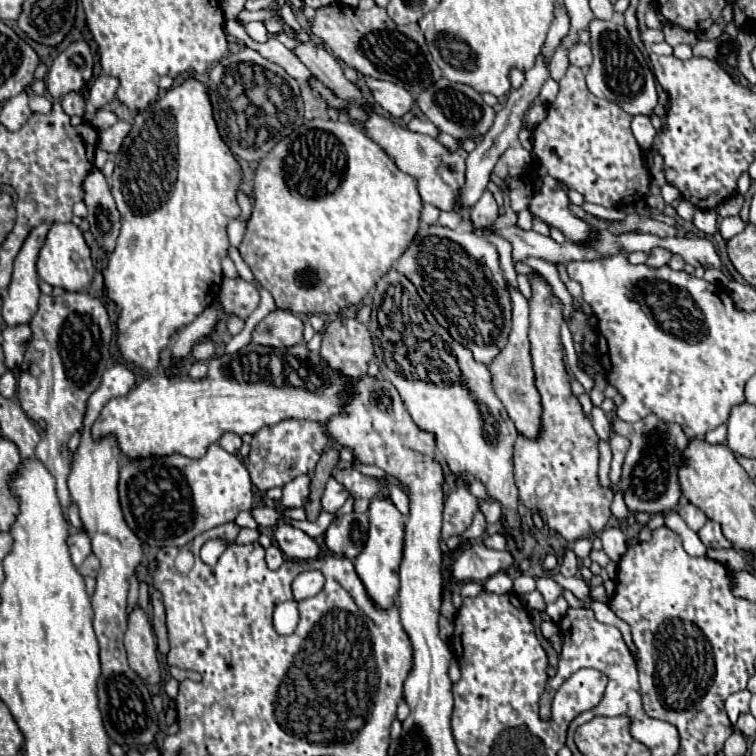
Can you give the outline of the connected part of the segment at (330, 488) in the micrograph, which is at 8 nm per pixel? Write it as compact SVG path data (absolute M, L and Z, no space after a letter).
M331 477L331 479L327 481L325 493L323 493L323 497L321 497L321 507L323 507L323 511L335 515L335 513L345 505L345 501L347 501L345 487Z

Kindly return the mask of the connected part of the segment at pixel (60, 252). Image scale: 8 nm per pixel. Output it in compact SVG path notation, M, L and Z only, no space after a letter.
M53 223L47 239L41 247L39 261L37 261L37 273L43 281L47 281L53 287L63 287L67 291L83 291L93 281L93 261L91 261L91 249L87 247L81 229L75 223Z

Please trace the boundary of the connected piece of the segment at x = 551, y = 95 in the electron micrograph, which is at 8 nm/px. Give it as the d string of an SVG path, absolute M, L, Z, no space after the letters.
M547 79L545 85L543 85L543 89L541 89L541 95L539 95L541 103L543 105L551 105L555 101L555 97L557 97L557 91L559 91L559 85L553 79Z

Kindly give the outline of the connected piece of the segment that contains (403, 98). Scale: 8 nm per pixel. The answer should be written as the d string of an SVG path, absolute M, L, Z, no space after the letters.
M367 77L367 85L373 93L375 103L381 105L385 111L389 111L393 117L403 117L415 105L415 99L399 85L393 85L389 81L369 79L369 77Z

